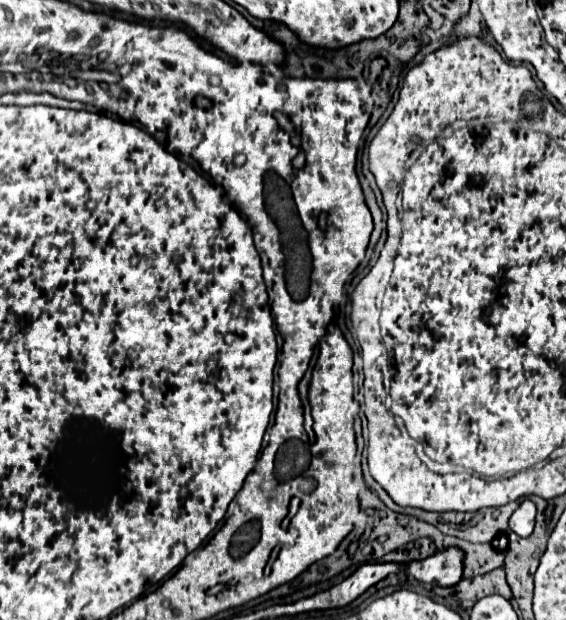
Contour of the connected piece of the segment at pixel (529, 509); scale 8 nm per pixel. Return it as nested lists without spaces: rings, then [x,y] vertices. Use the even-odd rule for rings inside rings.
[[[524,500],[510,516],[510,530],[522,538],[530,536],[534,528],[534,516],[536,516],[536,506],[530,500]]]

